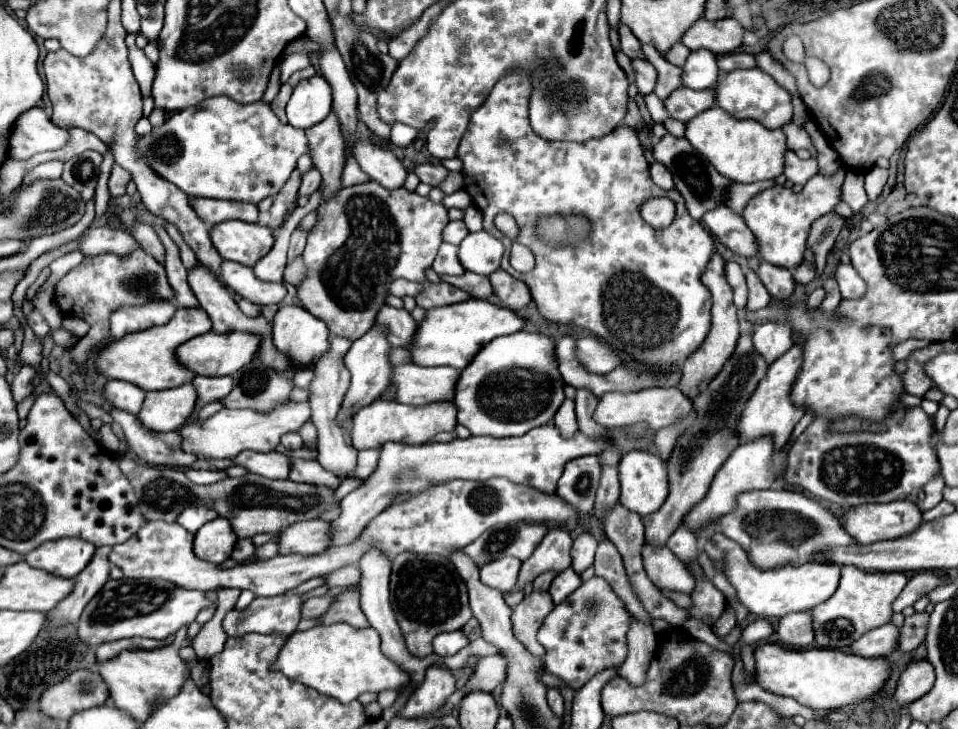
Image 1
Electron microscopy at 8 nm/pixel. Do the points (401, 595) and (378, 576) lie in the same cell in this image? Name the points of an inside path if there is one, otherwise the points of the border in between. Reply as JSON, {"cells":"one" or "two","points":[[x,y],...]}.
{"cells":"two","points":[[392,560],[390,578],[391,606],[394,610],[396,621],[400,626],[407,650],[414,657],[423,659]]}

